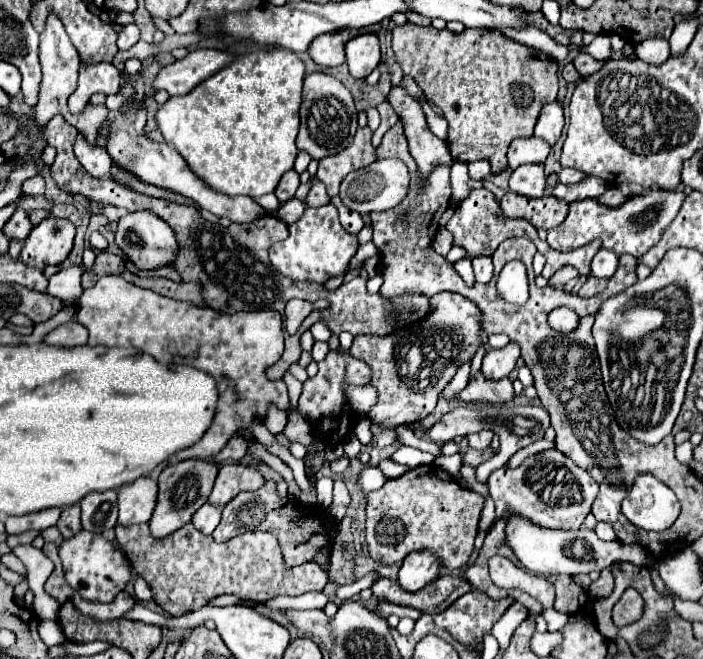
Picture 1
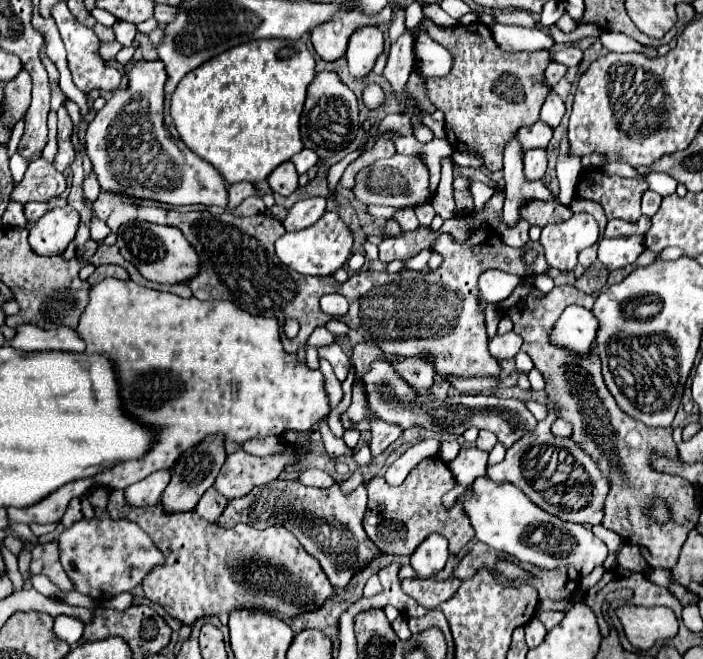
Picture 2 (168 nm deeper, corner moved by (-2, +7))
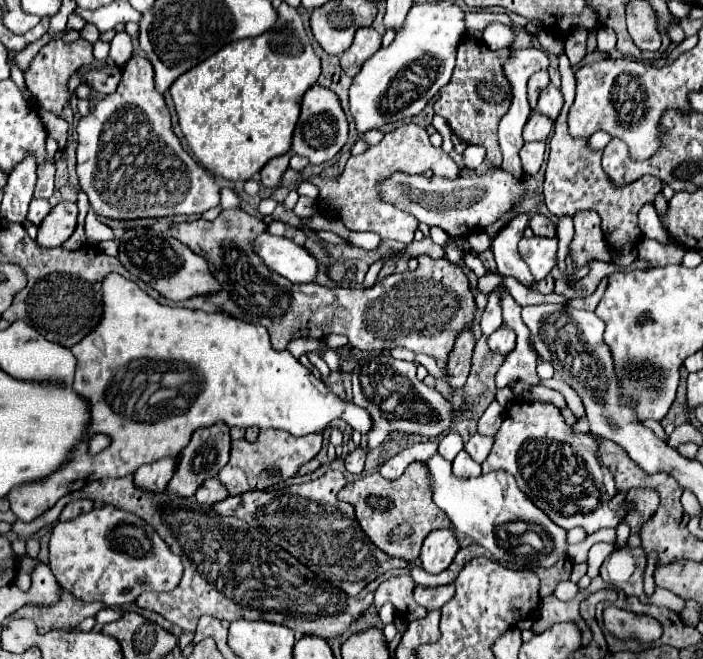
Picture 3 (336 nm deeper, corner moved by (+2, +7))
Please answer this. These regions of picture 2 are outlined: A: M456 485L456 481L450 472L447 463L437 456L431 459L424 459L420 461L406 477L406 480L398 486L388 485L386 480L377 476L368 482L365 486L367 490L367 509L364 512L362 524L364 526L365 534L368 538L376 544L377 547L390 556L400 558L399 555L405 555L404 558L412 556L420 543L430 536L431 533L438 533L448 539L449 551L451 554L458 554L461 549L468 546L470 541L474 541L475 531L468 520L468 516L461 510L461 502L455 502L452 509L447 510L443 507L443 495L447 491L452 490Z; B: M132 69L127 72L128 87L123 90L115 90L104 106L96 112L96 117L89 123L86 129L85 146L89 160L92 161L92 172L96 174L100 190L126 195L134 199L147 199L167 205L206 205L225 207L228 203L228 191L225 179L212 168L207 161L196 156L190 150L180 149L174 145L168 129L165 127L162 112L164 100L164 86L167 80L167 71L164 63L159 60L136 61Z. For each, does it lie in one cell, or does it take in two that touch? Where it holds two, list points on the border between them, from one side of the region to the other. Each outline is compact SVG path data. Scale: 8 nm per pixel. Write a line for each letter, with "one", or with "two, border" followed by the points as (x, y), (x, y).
A: one
B: one

